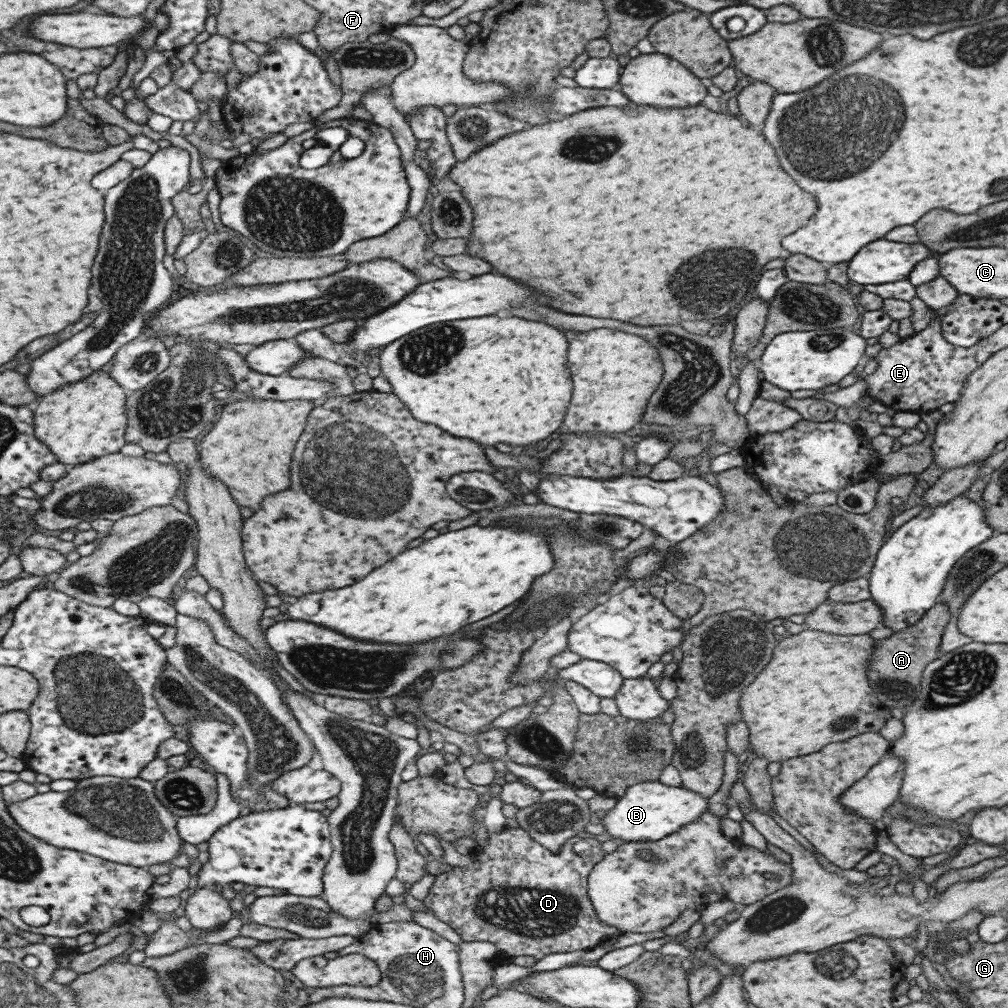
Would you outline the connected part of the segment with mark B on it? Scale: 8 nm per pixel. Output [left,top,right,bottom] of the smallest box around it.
[600,781,707,843]

